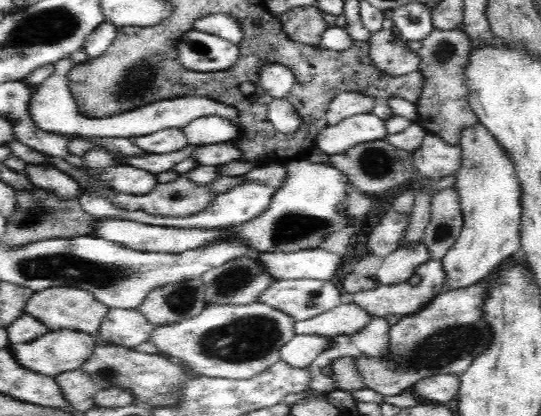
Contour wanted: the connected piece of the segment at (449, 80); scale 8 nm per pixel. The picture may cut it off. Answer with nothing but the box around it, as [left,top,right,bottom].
[415,27,479,145]

